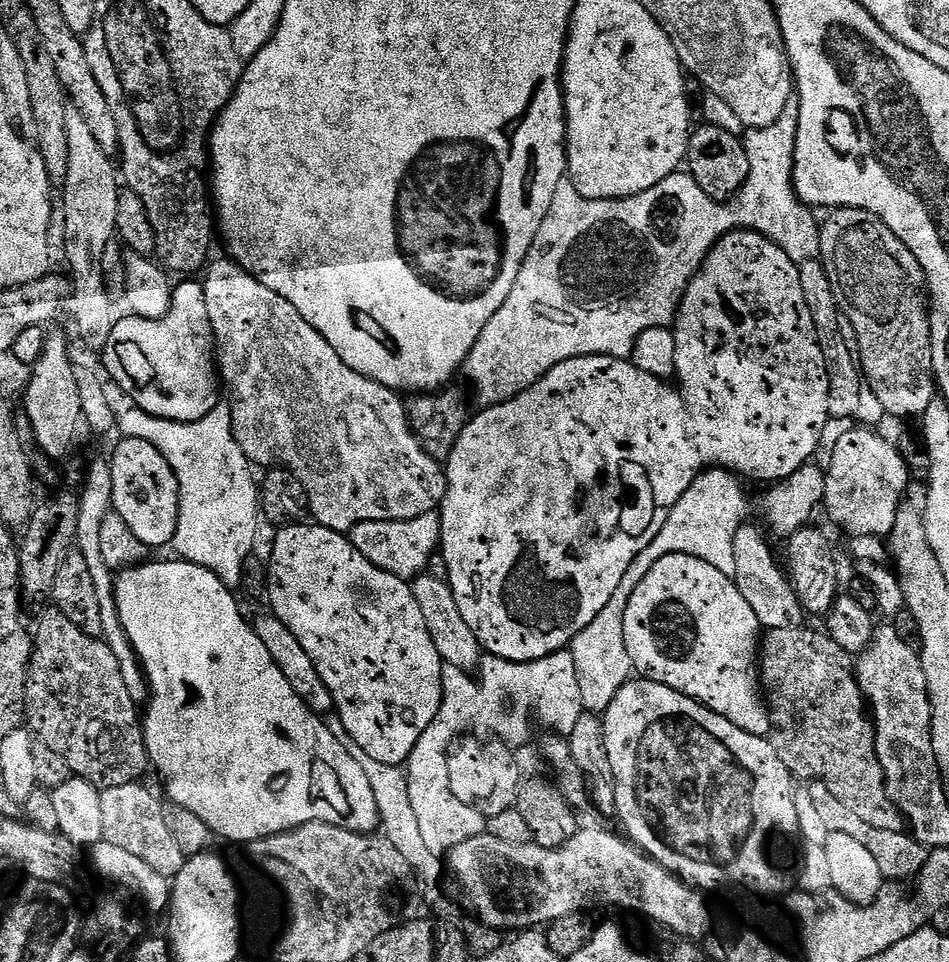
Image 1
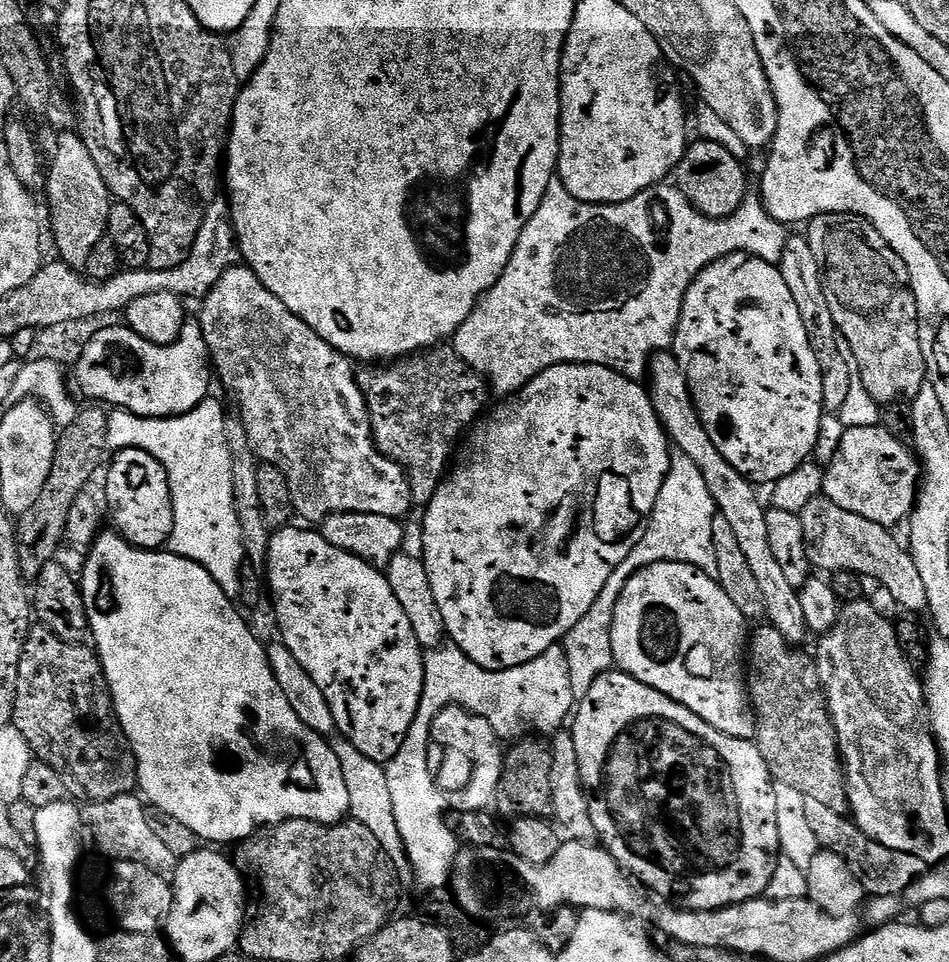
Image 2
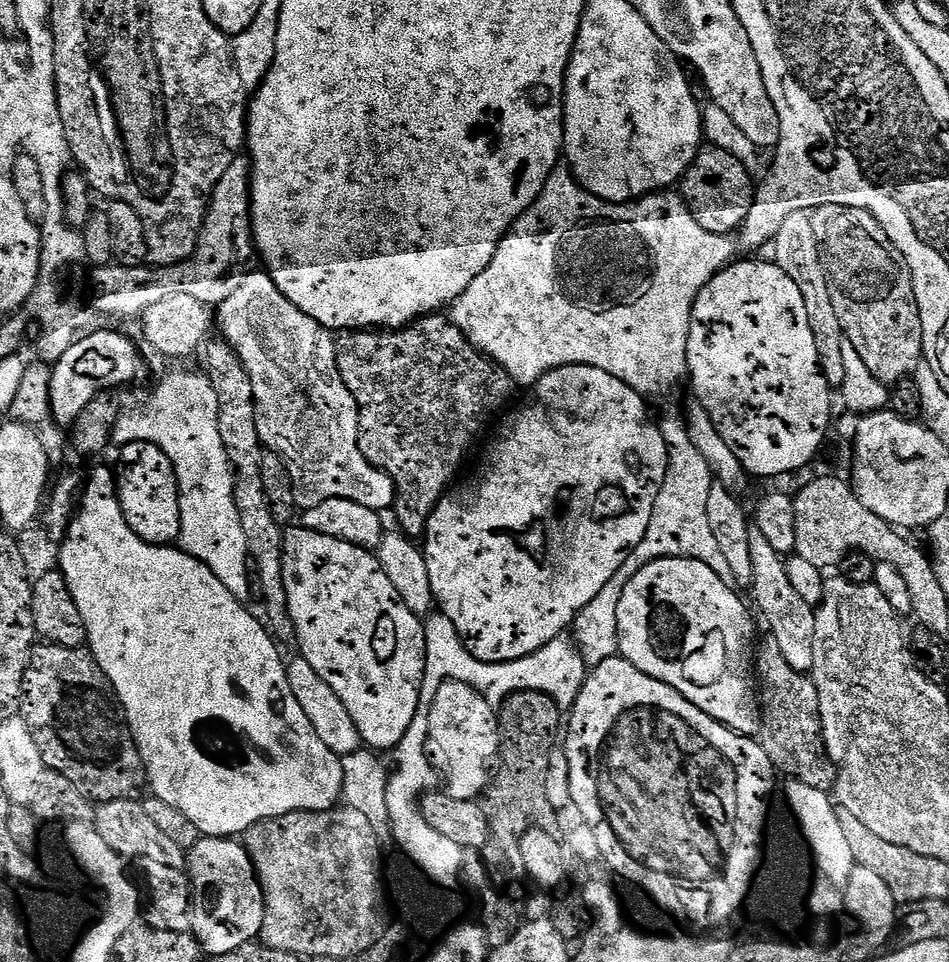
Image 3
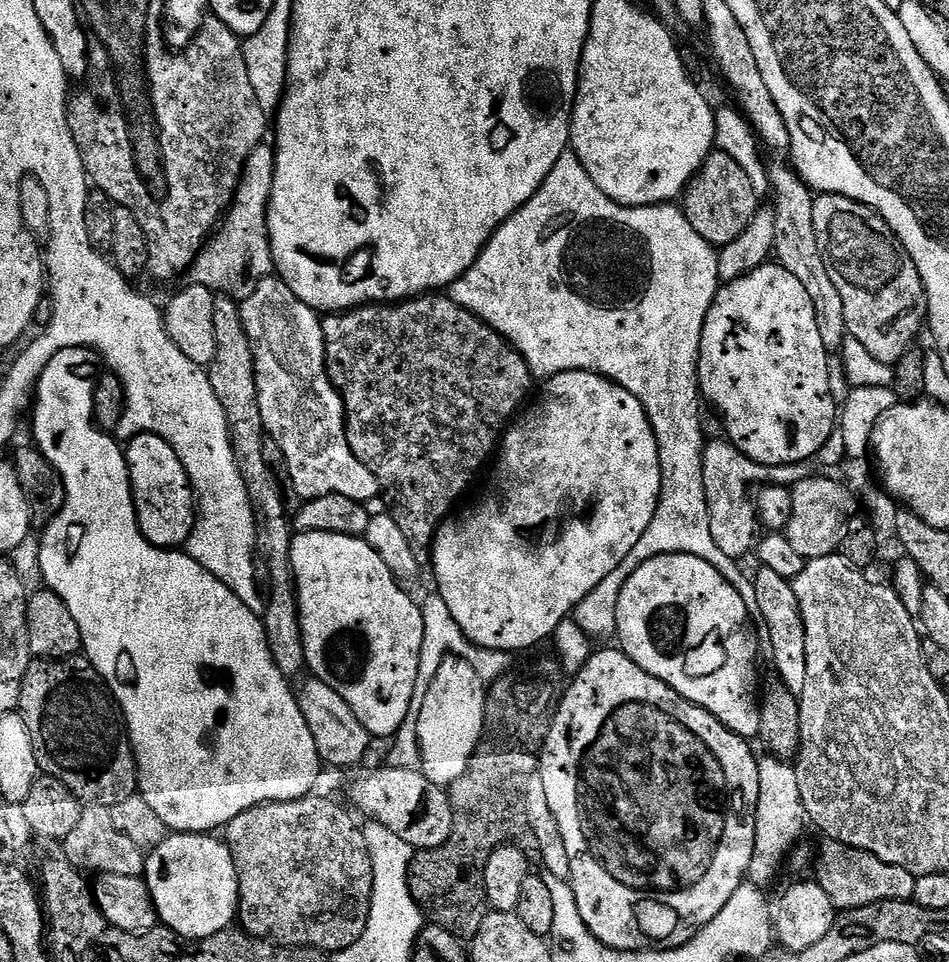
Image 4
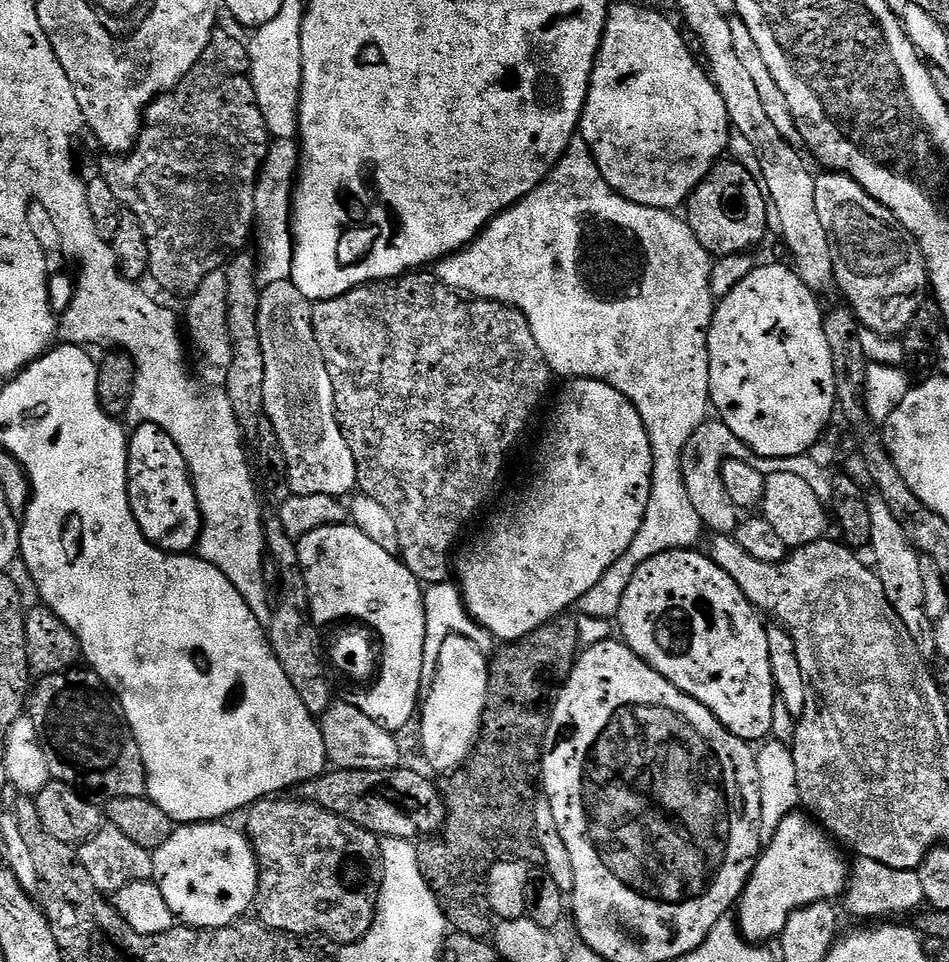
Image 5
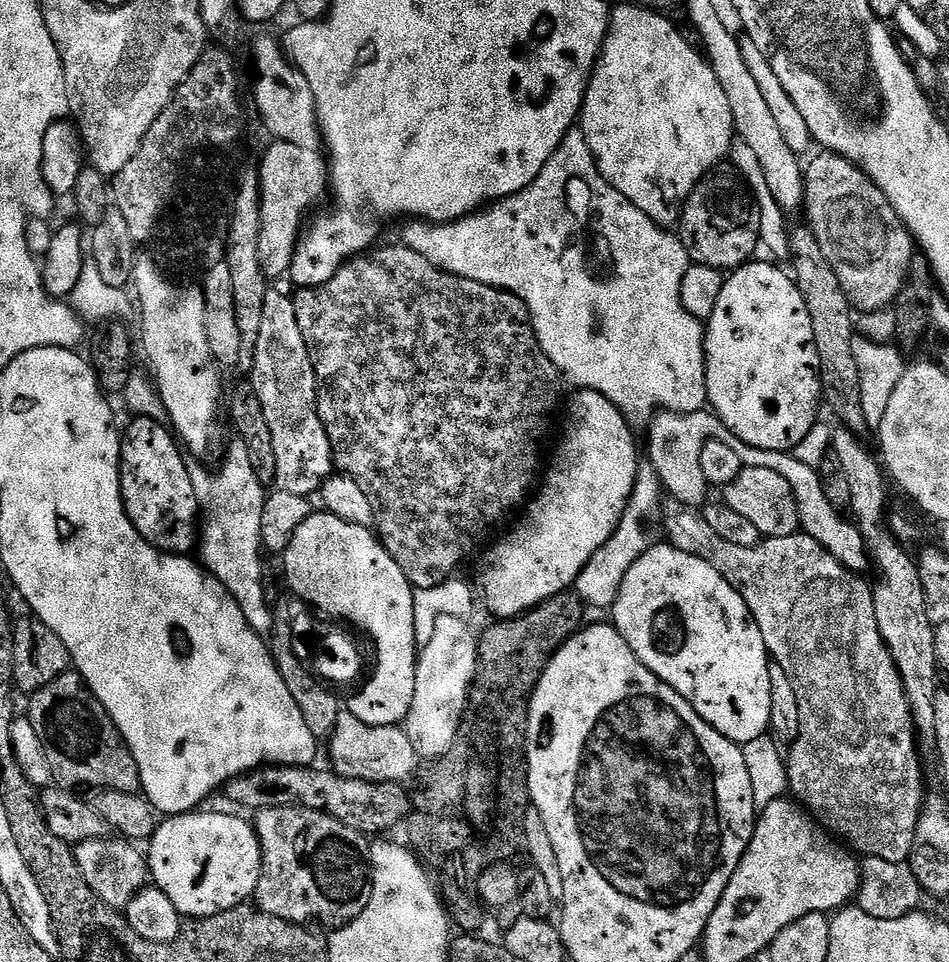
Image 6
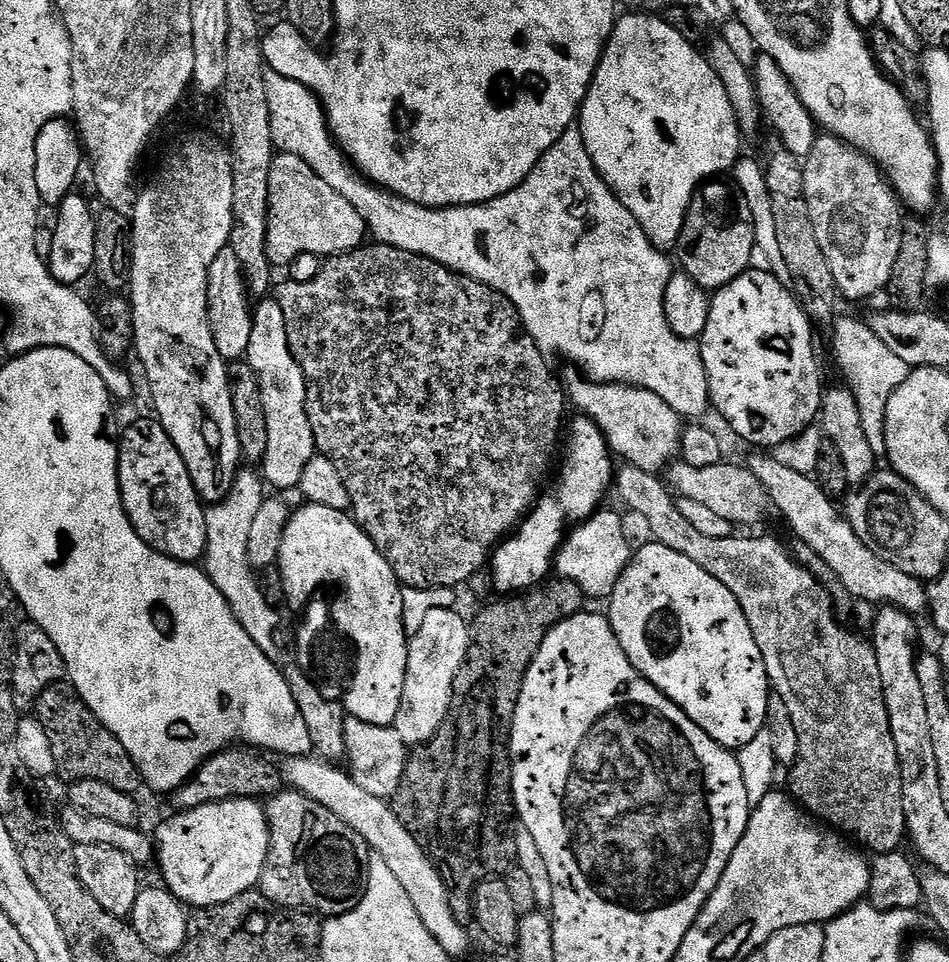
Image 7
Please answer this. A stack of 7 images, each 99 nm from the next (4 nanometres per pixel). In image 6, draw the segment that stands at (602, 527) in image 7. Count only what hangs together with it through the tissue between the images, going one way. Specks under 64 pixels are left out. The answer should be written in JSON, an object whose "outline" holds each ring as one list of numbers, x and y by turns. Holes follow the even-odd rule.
{"outline":[[644,466,639,469,636,489,632,492,632,497,628,503,627,510,624,511,620,525,617,526,614,535,609,538,604,548,600,548,594,558,582,570,582,574,574,585,575,595,584,601,589,609,604,608,611,609,616,602,616,595,622,586,622,578,642,558,642,554,650,547,648,532,644,529,644,519,647,516,655,517,662,507,662,485,656,479,656,471,651,466]]}

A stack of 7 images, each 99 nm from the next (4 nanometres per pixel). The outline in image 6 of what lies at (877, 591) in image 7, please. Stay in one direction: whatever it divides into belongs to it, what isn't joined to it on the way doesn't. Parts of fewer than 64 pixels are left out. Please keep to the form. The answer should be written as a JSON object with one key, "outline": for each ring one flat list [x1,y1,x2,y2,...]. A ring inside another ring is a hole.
{"outline":[[741,440,733,443,733,450,737,458,741,459,743,467,778,470,782,474,782,478,786,478,786,482,790,482,790,490,794,494,798,506,803,535,814,538,814,542,821,544,846,570,857,574,869,571,870,557,863,534,851,519,845,518,830,506,829,499,823,494,822,482,817,469,806,466,806,462,798,462,798,458,792,452,762,450,758,446,750,446]]}

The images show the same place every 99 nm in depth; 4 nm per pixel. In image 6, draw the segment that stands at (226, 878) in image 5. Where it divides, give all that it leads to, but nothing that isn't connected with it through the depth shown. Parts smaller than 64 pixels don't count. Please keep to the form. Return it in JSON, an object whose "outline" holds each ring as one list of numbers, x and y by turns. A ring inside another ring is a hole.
{"outline":[[185,812,183,816,161,819,146,848,148,870,155,887,160,888,179,910,181,917,199,918,225,912,251,901,260,881,260,840,256,829,240,816,228,812]]}

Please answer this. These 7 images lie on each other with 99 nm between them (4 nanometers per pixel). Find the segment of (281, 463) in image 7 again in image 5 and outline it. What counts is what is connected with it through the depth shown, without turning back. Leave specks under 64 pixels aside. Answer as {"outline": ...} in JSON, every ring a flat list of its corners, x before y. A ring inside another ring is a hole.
{"outline":[[287,279,259,289,256,313,256,335,260,337,264,363,263,415,274,426,274,434,278,434,278,442,286,458,288,491,294,496,326,494,337,498,347,497,357,487,356,463,344,432,336,421,334,388,330,386,330,374,314,338,310,301,296,289,291,279]]}

